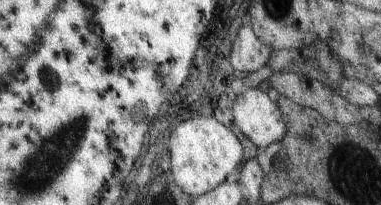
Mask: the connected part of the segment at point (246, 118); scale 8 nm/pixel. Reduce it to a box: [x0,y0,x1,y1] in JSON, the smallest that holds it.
[231,87,286,148]

